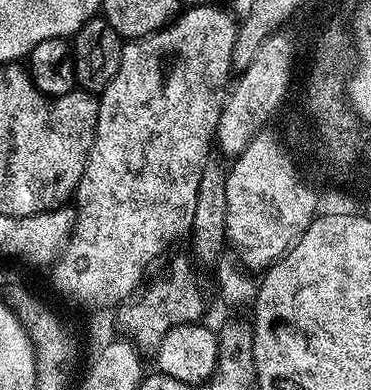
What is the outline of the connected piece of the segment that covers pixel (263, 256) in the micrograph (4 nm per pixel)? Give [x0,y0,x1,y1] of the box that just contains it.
[225,134,315,270]

